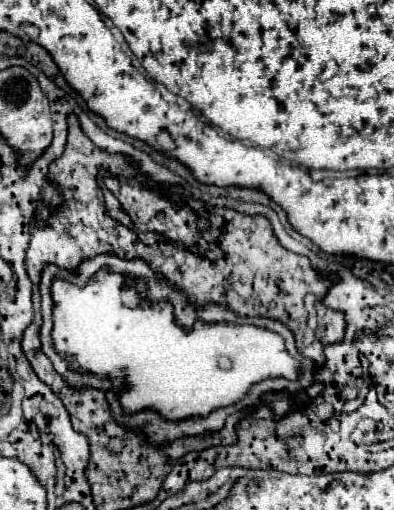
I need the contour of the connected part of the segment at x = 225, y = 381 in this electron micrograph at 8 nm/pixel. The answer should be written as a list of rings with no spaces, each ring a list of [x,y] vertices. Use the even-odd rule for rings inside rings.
[[[101,270],[93,280],[87,282],[85,288],[77,288],[77,286],[65,282],[65,280],[55,280],[51,292],[53,292],[53,302],[55,302],[55,306],[53,306],[53,322],[55,322],[55,326],[53,326],[53,340],[55,340],[55,348],[57,348],[63,356],[73,358],[79,366],[83,366],[83,368],[95,372],[97,376],[111,376],[115,388],[119,388],[123,382],[127,382],[127,384],[129,384],[129,390],[127,390],[127,392],[121,392],[121,396],[119,396],[119,398],[121,398],[121,404],[123,404],[123,408],[125,408],[127,412],[137,412],[137,410],[141,410],[141,408],[153,408],[153,410],[161,412],[165,418],[169,418],[169,420],[181,420],[181,418],[187,418],[187,416],[207,416],[207,414],[209,414],[211,410],[215,410],[215,408],[235,404],[239,398],[245,396],[245,392],[249,390],[249,386],[251,386],[253,382],[259,382],[259,380],[265,380],[265,378],[277,378],[277,376],[283,376],[283,378],[289,378],[289,380],[295,380],[295,378],[297,378],[299,364],[287,354],[285,342],[283,342],[283,338],[281,338],[279,334],[269,332],[269,330],[263,330],[263,328],[257,328],[257,326],[251,326],[251,324],[235,326],[235,324],[225,324],[225,322],[219,322],[219,324],[203,324],[203,322],[197,322],[191,332],[185,332],[181,326],[177,326],[177,324],[173,322],[173,308],[171,308],[171,304],[161,302],[161,304],[157,304],[157,306],[151,306],[151,304],[145,300],[145,284],[143,284],[143,282],[139,282],[139,284],[135,286],[135,292],[137,292],[137,296],[139,296],[139,304],[133,306],[133,308],[131,308],[131,306],[125,306],[123,300],[121,300],[121,296],[123,296],[123,288],[121,288],[121,286],[123,286],[123,284],[125,284],[125,278],[121,278],[121,274],[111,274],[111,272],[107,272],[107,270]],[[217,356],[229,356],[231,362],[233,362],[233,368],[231,368],[231,370],[221,370],[221,368],[217,366]]]

